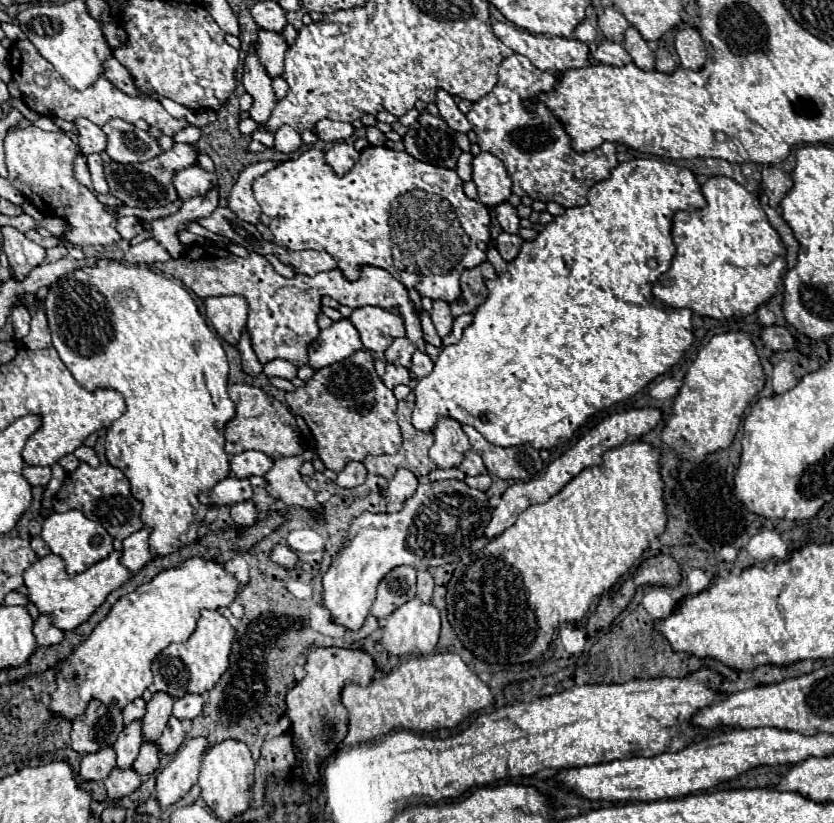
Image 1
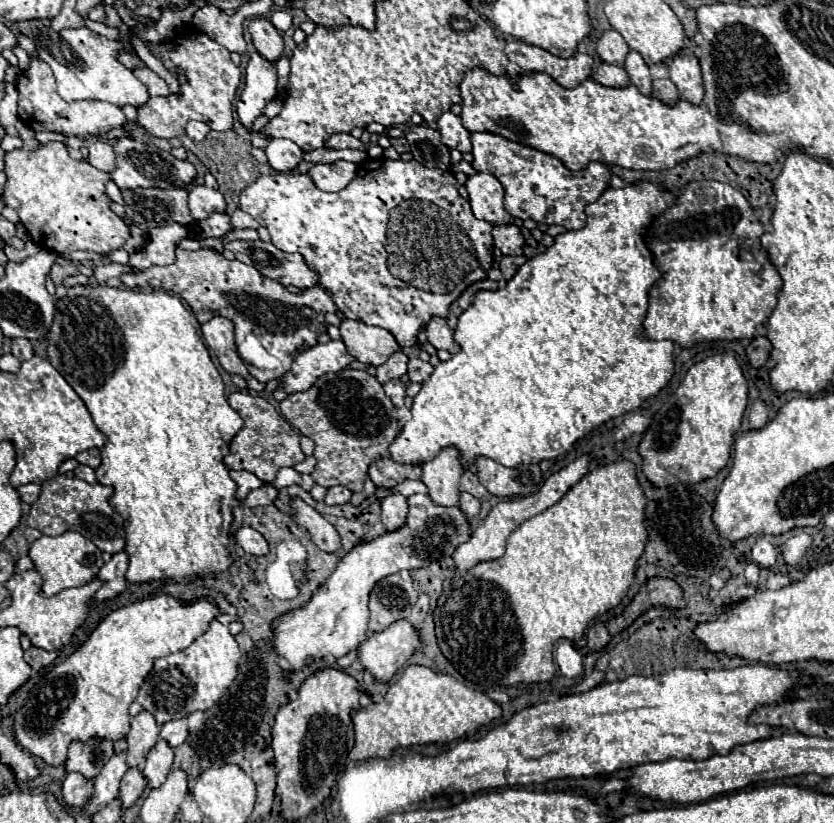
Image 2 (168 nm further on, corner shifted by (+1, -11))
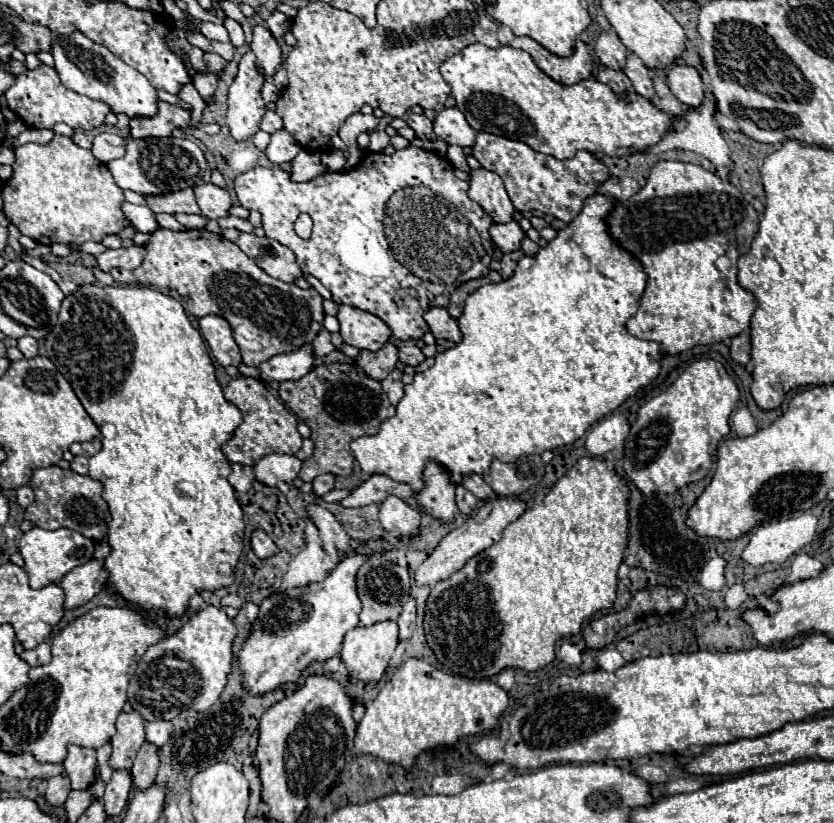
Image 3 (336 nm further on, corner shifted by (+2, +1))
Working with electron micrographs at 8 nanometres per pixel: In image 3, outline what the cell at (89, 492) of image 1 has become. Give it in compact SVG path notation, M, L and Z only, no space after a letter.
M48 466L34 472L30 486L34 490L34 502L26 508L24 518L30 520L34 526L44 530L70 528L96 542L106 538L110 512L102 498L102 484L98 480L80 476L72 470L62 470L60 466Z

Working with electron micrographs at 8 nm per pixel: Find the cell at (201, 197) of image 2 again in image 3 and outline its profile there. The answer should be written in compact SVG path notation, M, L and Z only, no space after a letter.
M200 184L194 188L194 192L196 192L196 200L204 216L214 218L214 220L228 216L228 210L232 208L228 190L218 188L214 184Z

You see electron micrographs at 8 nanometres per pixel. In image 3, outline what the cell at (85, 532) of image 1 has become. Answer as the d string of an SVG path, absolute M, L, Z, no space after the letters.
M32 528L22 536L18 552L24 558L24 570L30 578L30 588L44 588L52 582L62 580L72 568L90 562L94 552L94 542L88 540L86 536L80 536L80 532L72 532L68 528L58 528L54 532Z

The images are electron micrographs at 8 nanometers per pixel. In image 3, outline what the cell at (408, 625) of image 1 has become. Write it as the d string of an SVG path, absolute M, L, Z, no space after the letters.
M380 622L374 626L358 626L350 632L346 632L342 650L340 650L340 660L346 664L346 670L352 680L360 682L378 682L384 674L384 668L388 666L388 660L398 644L398 626L396 622Z

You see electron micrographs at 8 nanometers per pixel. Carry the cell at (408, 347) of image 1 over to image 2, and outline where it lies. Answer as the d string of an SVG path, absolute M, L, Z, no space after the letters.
M395 352L389 356L389 360L381 366L377 366L377 380L381 384L393 380L393 378L401 378L407 374L407 356L403 352Z

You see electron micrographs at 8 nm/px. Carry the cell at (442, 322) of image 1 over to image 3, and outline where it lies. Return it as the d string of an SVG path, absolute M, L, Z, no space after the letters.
M428 308L428 312L424 312L424 320L430 326L430 332L434 334L436 340L452 340L452 342L460 342L462 340L462 332L458 328L458 322L448 314L446 308Z

